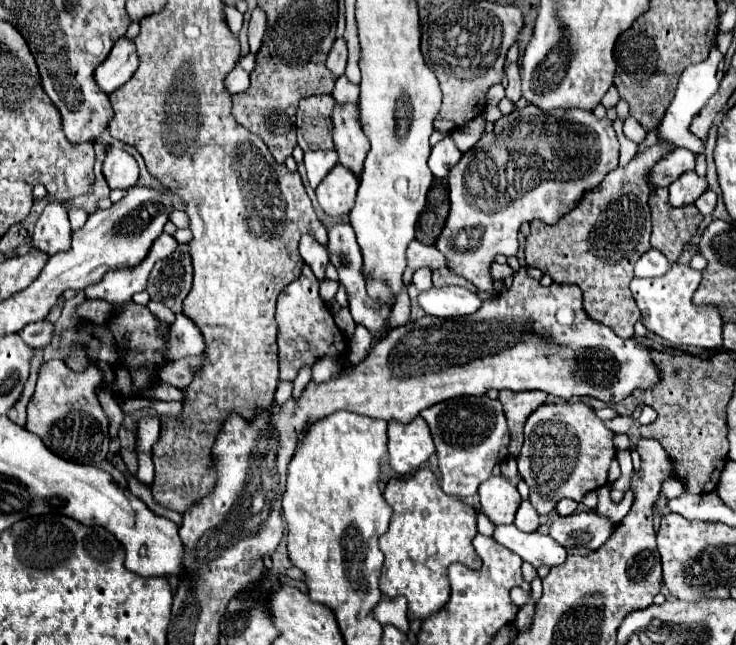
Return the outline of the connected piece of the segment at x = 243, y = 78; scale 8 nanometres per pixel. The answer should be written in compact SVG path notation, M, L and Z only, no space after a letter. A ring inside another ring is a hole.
M237 65L237 67L227 75L225 87L227 87L227 91L229 91L231 95L245 91L245 89L249 87L249 73L243 71L243 69Z

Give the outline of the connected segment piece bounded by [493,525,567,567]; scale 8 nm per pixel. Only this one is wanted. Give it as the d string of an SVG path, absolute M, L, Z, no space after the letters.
M497 525L493 539L509 551L517 553L523 561L531 563L533 567L561 565L567 557L567 551L559 543L553 543L549 535L543 535L539 531L525 533L519 531L515 525Z

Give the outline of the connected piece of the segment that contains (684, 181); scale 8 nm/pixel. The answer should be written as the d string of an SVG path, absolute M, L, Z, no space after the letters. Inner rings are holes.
M687 171L669 185L669 203L673 207L691 205L705 189L707 189L707 181L699 177L695 171Z

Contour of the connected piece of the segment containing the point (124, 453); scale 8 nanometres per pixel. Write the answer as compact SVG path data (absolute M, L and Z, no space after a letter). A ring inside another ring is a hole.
M122 448L120 450L121 457L128 469L128 471L135 475L138 470L138 460L137 460L137 453L135 451L135 448Z

